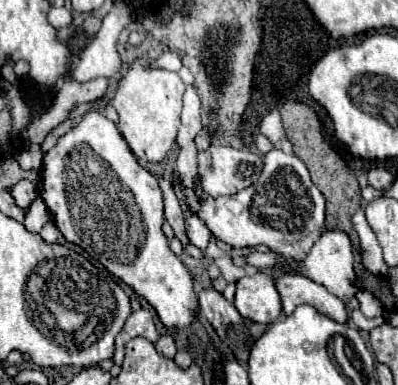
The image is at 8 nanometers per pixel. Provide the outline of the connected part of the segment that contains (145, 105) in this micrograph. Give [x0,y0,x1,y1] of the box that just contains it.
[113,59,185,163]

